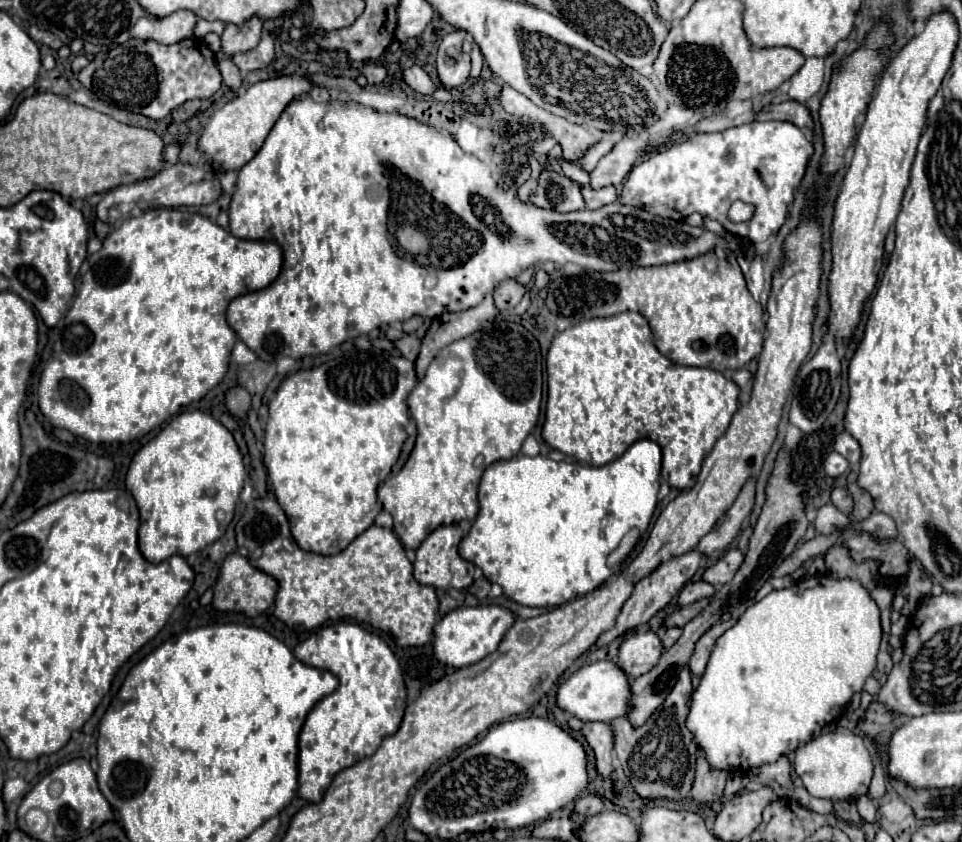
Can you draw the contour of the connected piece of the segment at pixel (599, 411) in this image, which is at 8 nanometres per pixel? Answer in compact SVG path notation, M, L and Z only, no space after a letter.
M623 312L611 318L593 318L593 320L585 320L565 332L557 332L549 354L547 354L547 386L549 386L549 394L547 394L547 412L545 412L545 424L543 424L543 440L567 454L567 456L575 456L577 460L591 464L591 466L605 466L605 462L613 462L613 458L621 458L621 454L625 454L625 450L637 442L637 438L649 438L653 442L657 442L663 450L663 480L677 490L689 490L693 488L697 474L701 470L703 460L707 458L707 454L713 450L715 442L725 434L731 416L737 412L739 408L739 386L733 380L727 380L721 372L711 370L711 368L691 368L691 366L679 366L675 362L671 362L667 356L663 356L653 342L653 334L651 328L647 324L647 320L637 314L637 312Z

